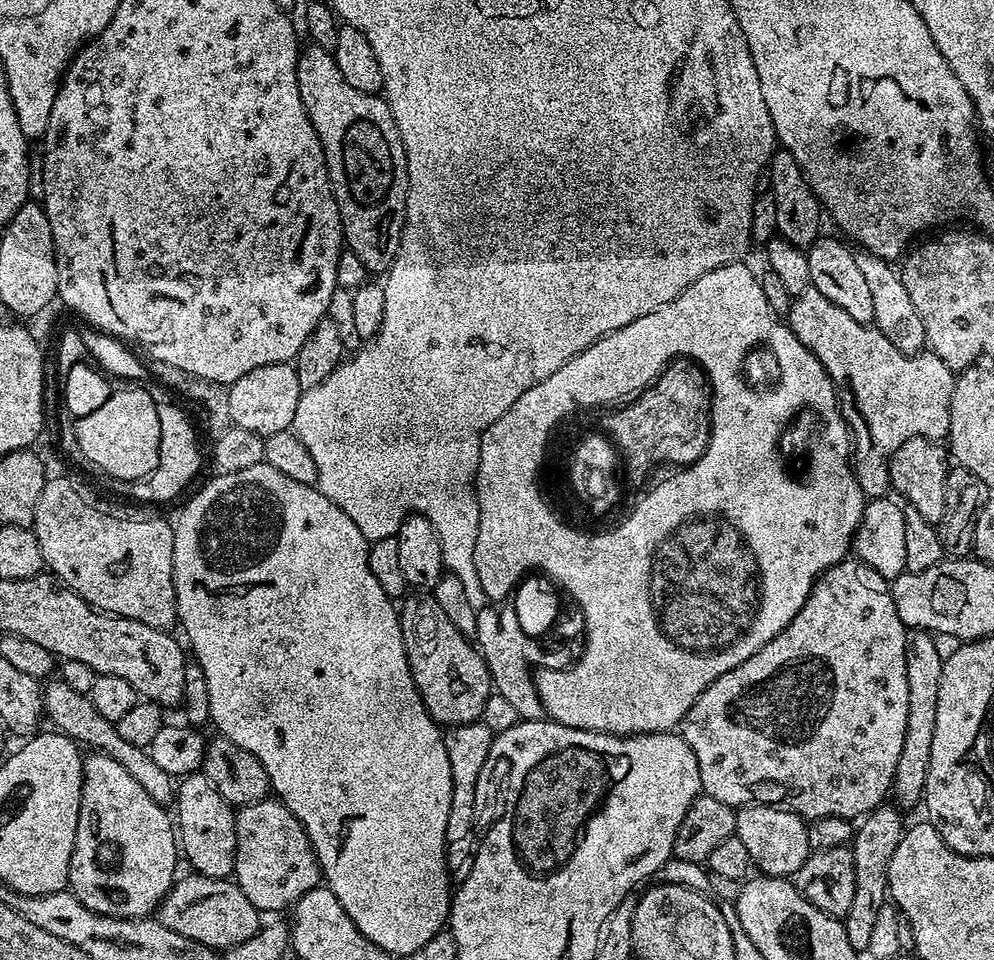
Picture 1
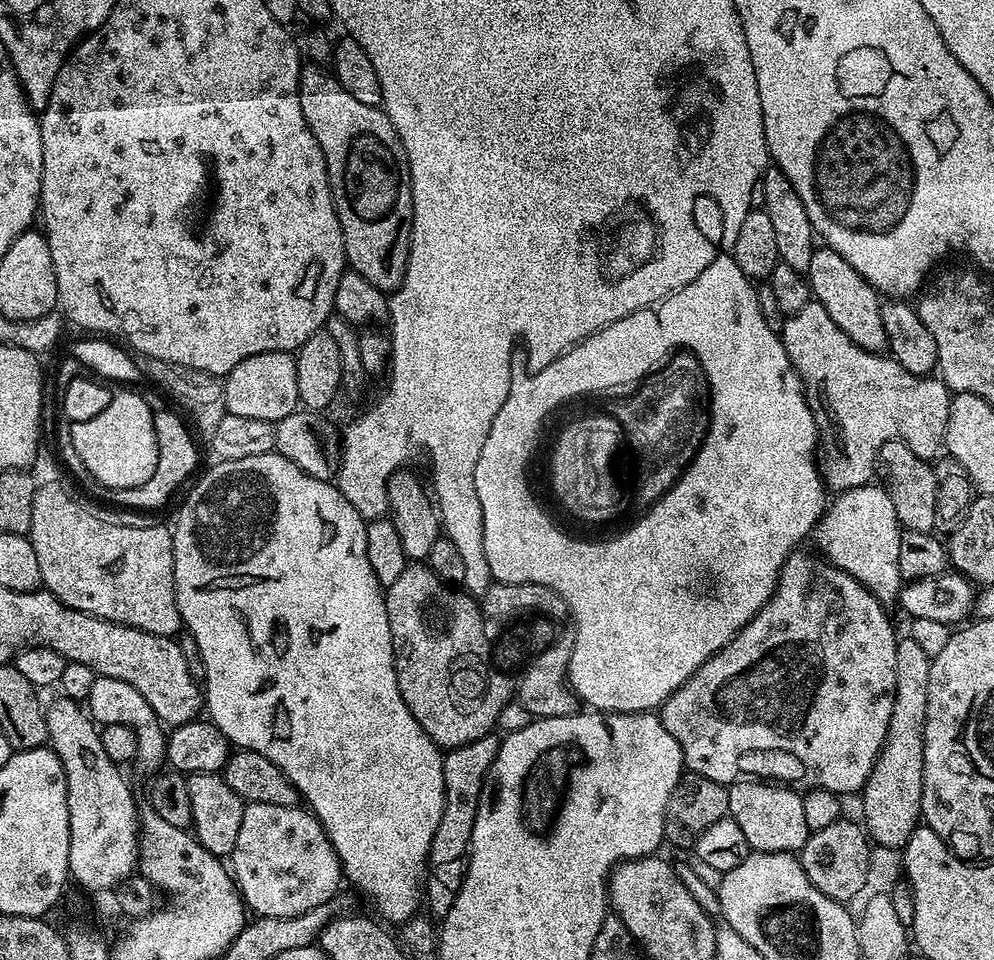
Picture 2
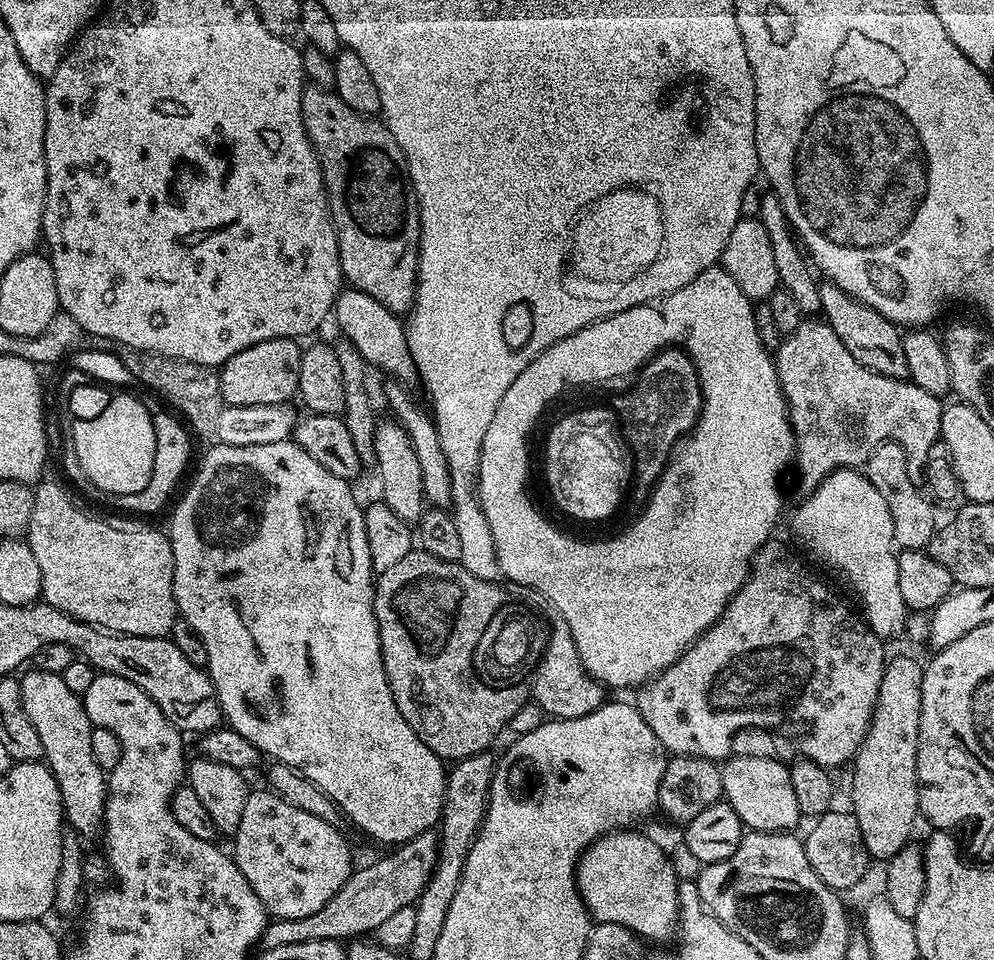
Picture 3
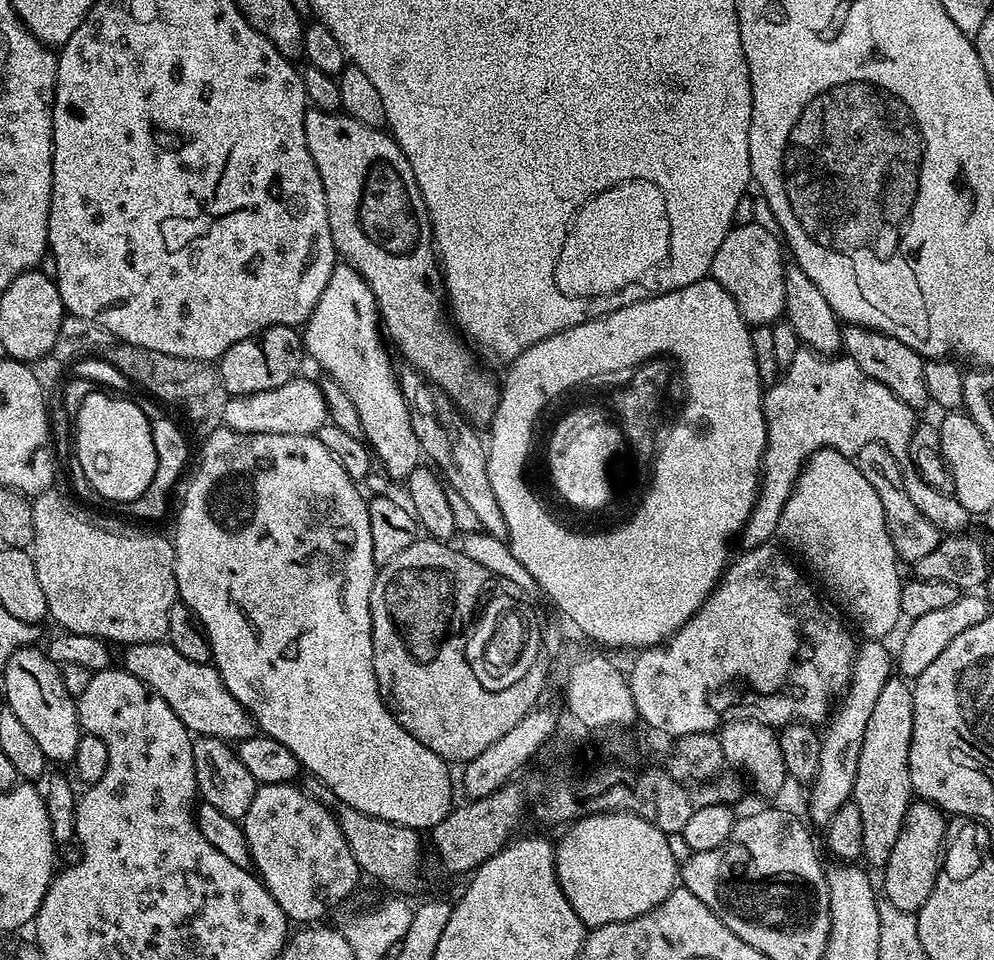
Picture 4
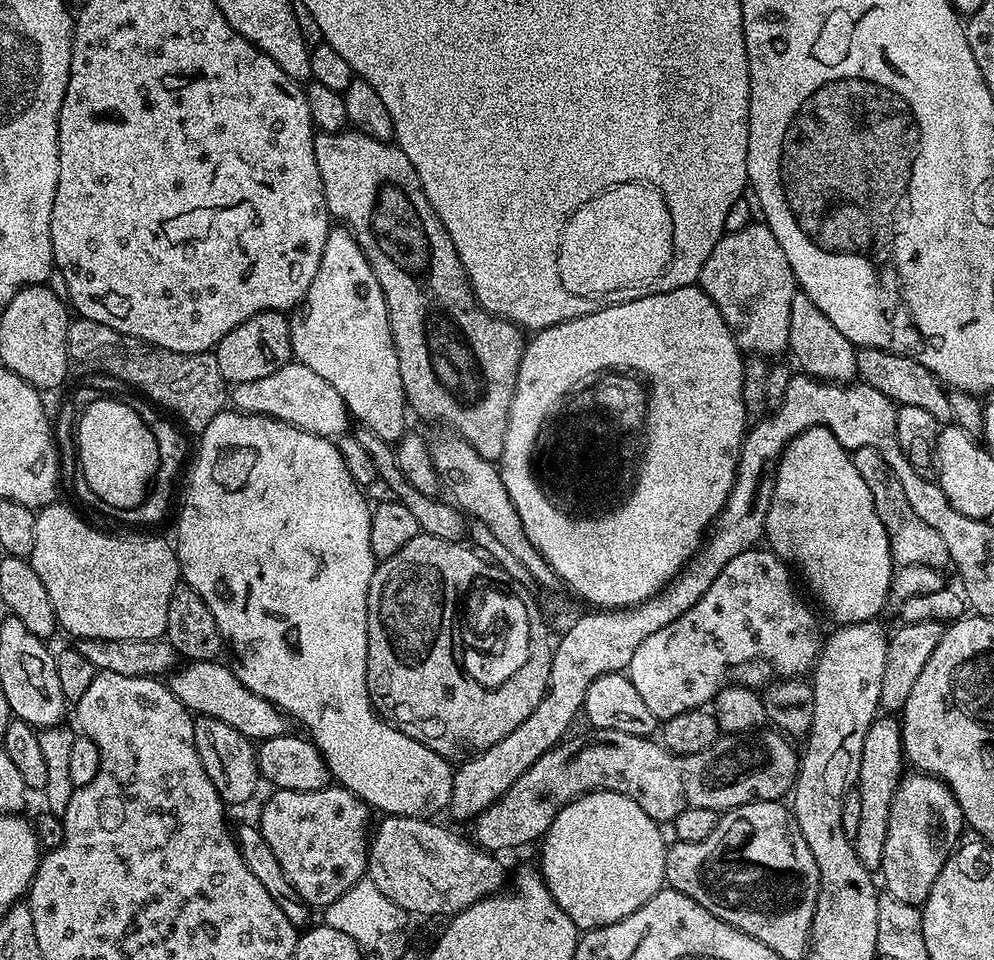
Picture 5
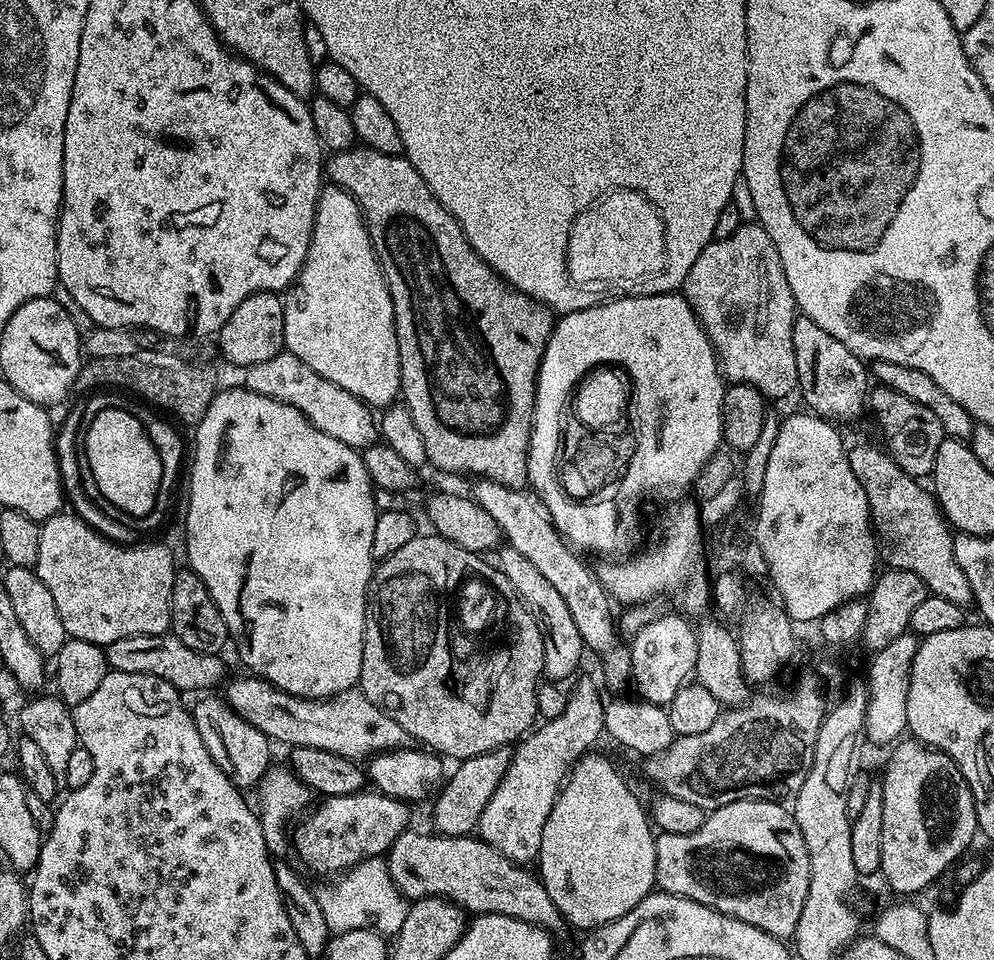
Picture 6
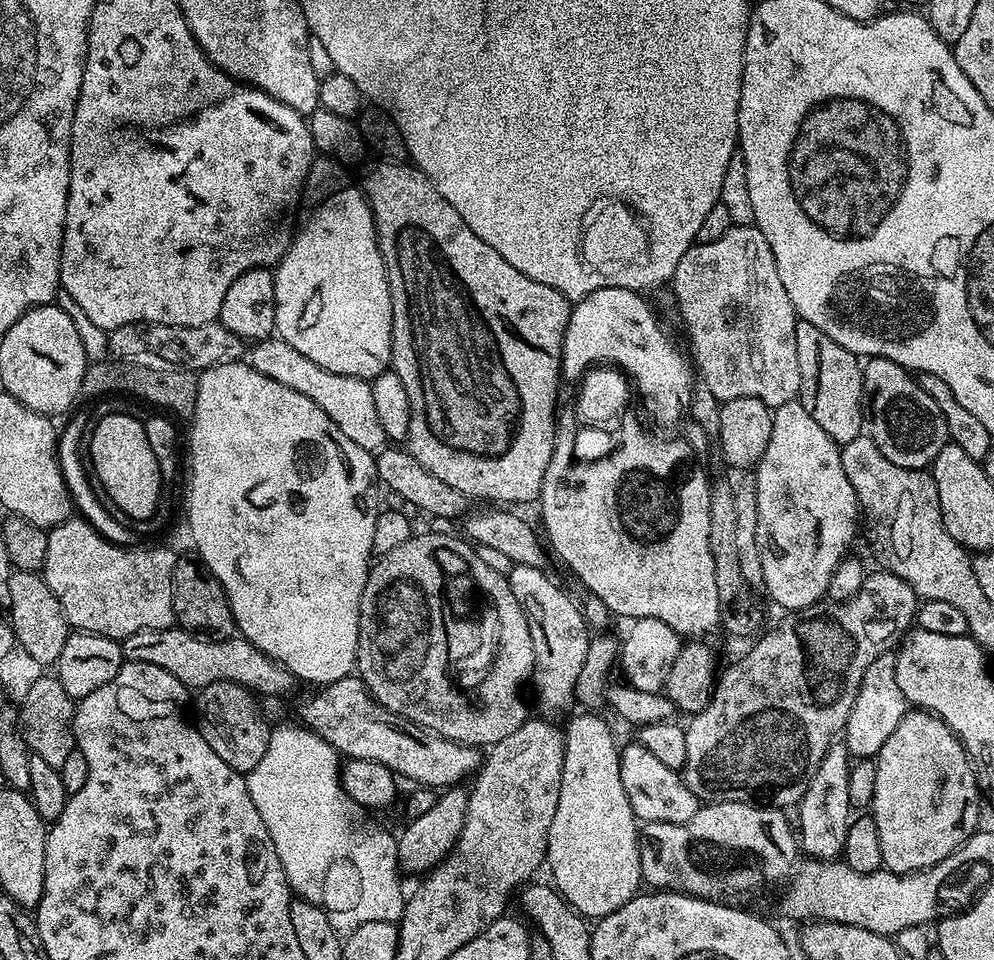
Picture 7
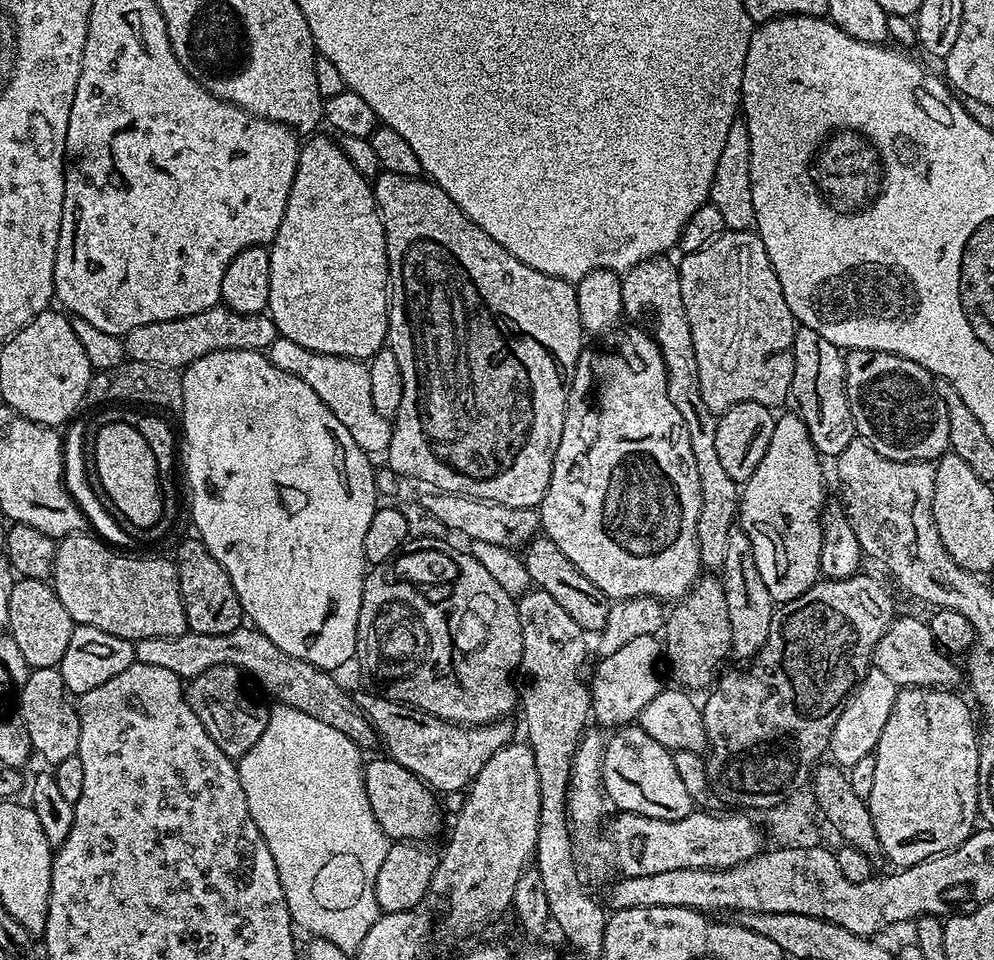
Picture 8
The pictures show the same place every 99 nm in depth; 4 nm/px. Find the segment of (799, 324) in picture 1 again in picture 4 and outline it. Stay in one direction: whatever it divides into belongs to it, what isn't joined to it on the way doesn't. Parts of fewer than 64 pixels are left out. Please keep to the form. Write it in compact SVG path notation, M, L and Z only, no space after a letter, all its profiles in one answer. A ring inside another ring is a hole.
M801 347L789 368L764 394L766 446L760 488L756 491L750 518L744 523L744 531L738 537L739 547L744 550L757 548L776 536L782 506L786 506L786 498L790 498L804 463L819 448L854 454L870 442L878 442L894 454L902 470L906 494L910 494L914 506L930 518L935 528L944 534L963 533L970 514L957 502L955 495L926 486L910 458L908 447L918 423L916 416L917 409L886 390L882 382L874 382L874 378L862 374L862 370L858 370L858 365L848 356L814 352L811 348Z

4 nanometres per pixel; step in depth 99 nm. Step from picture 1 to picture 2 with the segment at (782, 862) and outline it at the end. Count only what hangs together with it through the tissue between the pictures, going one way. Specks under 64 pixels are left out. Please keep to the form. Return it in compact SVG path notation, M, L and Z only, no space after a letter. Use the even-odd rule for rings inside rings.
M747 778L735 781L728 788L728 816L734 822L738 822L742 834L746 834L746 842L752 852L796 854L810 835L806 826L806 814L802 811L804 798L795 787L775 783L763 784L760 780Z

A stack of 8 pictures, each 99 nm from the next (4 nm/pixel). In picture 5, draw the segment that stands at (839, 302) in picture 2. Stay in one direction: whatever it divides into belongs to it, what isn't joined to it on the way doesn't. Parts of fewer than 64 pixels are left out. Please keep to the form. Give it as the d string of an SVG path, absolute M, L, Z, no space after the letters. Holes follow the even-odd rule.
M862 348L856 354L856 375L874 390L886 394L886 398L890 398L897 405L922 406L922 410L934 414L934 418L941 426L953 423L949 389L933 372L926 370L926 366L914 362L914 358L877 348Z

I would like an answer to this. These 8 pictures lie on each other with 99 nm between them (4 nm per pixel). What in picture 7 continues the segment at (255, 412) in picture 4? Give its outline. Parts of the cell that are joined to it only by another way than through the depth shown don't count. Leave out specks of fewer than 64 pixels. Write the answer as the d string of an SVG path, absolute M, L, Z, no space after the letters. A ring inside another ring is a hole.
M279 338L255 341L247 349L246 360L254 370L258 370L266 378L272 378L274 382L282 382L282 386L290 386L290 390L298 390L298 394L306 394L306 398L310 398L310 402L314 402L324 410L330 418L330 422L334 422L338 426L338 430L342 430L342 434L346 434L346 438L350 438L350 442L354 442L354 446L362 446L362 450L376 454L389 443L386 430L382 430L382 425L378 423L378 414L374 410L374 394L369 381L359 380L346 374L334 374L330 370L318 366L318 362L310 362L310 358L306 358L306 354L298 354L298 350L294 350L294 346L290 346L290 342Z

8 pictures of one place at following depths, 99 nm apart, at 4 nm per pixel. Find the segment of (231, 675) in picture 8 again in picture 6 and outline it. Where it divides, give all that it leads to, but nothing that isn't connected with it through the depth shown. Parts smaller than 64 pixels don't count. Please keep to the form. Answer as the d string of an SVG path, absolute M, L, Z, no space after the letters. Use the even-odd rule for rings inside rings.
M208 696L196 705L191 705L192 720L196 724L198 734L206 746L206 750L214 758L214 762L227 774L232 783L241 790L259 785L264 779L265 772L269 771L268 747L270 741L263 736L253 724L247 724L233 709L232 705L223 699L215 700Z

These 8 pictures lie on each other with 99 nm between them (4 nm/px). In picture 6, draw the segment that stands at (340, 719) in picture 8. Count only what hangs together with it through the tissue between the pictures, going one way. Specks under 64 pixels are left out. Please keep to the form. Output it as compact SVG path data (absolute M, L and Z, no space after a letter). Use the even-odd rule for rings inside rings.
M174 634L118 638L113 644L107 645L106 655L109 669L130 674L145 672L148 676L157 676L170 682L185 693L196 692L199 688L208 688L211 684L218 683L224 672L224 664L219 660L219 655L195 652Z

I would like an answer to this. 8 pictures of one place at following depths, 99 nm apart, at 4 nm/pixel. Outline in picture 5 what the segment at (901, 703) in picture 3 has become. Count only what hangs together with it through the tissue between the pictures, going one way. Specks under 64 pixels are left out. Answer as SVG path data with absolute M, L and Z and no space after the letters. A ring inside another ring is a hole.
M892 714L877 715L870 730L866 730L866 742L862 742L862 762L858 781L862 814L858 821L858 834L854 838L858 858L862 866L869 870L879 869L882 862L882 850L886 850L886 828L890 826L890 806L905 772L906 761L900 721Z

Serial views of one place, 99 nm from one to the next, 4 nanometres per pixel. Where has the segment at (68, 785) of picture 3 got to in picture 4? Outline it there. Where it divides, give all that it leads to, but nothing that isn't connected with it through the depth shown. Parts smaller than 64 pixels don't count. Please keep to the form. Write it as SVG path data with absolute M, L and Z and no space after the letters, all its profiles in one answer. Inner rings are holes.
M29 646L19 648L10 654L10 662L6 662L6 670L2 674L4 680L4 696L6 707L14 710L30 730L34 742L38 742L42 754L53 765L75 761L78 742L82 735L80 719L76 713L76 700L62 686L61 665L55 664L48 656L47 651L39 647Z

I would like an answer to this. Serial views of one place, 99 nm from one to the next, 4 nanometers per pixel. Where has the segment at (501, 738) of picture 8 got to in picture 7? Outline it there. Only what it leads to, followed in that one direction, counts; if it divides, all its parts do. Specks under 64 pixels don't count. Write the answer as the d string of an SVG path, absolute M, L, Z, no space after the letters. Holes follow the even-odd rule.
M349 674L338 678L332 684L323 685L313 696L308 696L300 704L299 723L310 731L321 736L331 748L336 749L341 757L354 760L373 760L386 766L397 777L405 776L413 780L413 785L423 786L433 790L447 790L459 785L466 776L471 777L482 763L481 749L472 748L468 744L459 744L453 740L442 738L436 732L427 728L420 728L411 720L402 716L395 716L389 708L384 708L374 699L364 681L359 675Z

